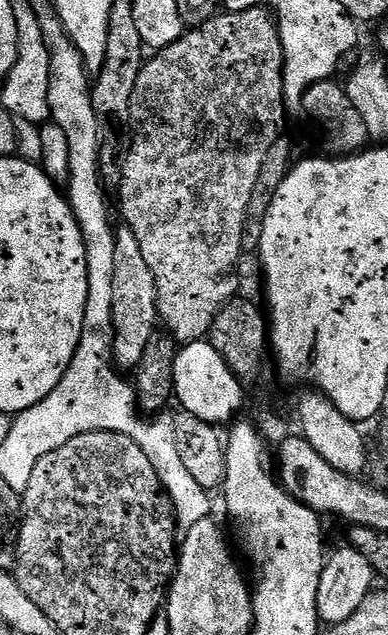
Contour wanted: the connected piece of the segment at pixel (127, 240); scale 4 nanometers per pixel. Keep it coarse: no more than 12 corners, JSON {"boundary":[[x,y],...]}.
{"boundary":[[116,227],[113,360],[138,368],[159,323],[153,270]]}

